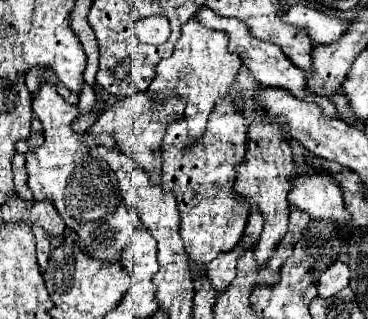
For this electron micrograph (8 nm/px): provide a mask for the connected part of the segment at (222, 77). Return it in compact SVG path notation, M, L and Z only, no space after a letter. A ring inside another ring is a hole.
M195 16L181 28L181 38L177 40L175 44L175 52L167 58L167 60L161 60L155 68L155 78L149 86L149 92L157 98L161 96L169 96L169 94L177 94L177 96L183 96L187 100L187 108L185 108L185 116L187 116L187 122L189 122L189 136L199 136L203 130L205 130L205 124L207 124L207 118L215 106L215 102L229 90L229 86L233 84L239 68L241 68L241 54L237 52L229 52L229 36L221 30L213 30L213 28L207 28L203 26Z

